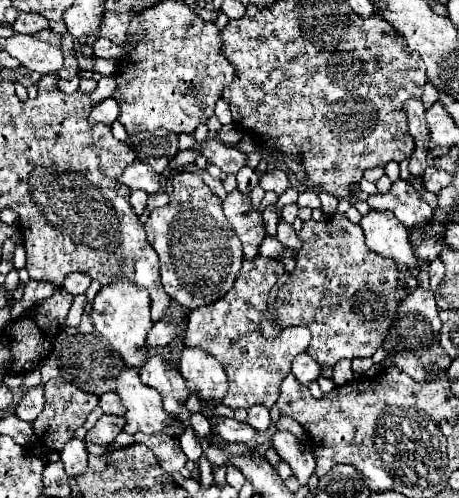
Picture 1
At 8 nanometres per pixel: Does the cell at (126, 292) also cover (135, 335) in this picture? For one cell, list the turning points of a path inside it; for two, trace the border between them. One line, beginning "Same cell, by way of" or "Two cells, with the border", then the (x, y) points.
Same cell, by way of (127, 314)

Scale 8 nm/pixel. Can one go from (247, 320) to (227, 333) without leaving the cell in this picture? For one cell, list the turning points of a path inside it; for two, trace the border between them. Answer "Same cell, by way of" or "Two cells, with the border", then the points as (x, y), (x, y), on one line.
Same cell, by way of (237, 325)

